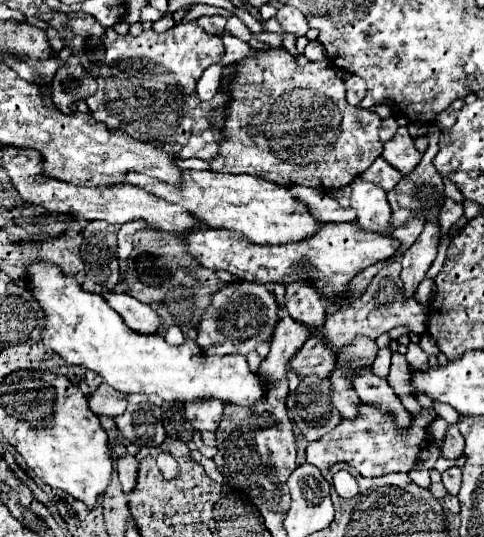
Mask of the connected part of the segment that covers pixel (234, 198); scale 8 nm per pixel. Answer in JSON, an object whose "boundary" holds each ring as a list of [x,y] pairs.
{"boundary":[[[184,170],[184,184],[180,188],[172,184],[164,184],[146,174],[124,176],[128,184],[140,186],[154,196],[164,200],[172,200],[188,208],[198,220],[204,220],[208,228],[228,228],[242,232],[252,238],[256,244],[288,244],[312,238],[318,232],[320,220],[316,220],[308,206],[292,196],[288,186],[280,186],[262,178],[254,178],[248,174],[218,174],[214,170]]]}

